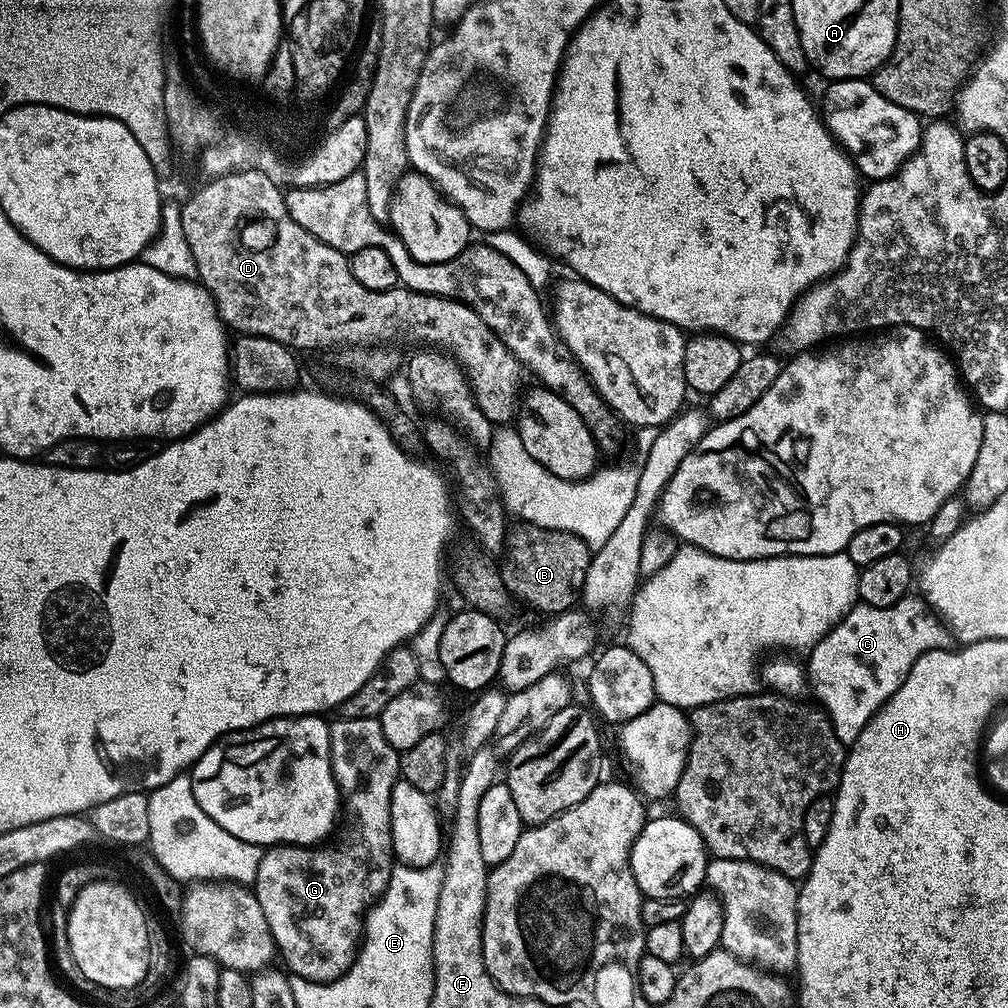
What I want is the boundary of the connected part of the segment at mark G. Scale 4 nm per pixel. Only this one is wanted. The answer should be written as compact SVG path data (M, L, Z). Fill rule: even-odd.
M336 718L336 721L333 719L329 723L328 733L336 789L343 811L348 811L349 818L356 823L356 836L364 847L364 861L361 864L340 864L339 858L332 856L331 850L323 846L313 850L308 846L277 844L264 848L254 885L258 906L262 906L262 914L266 914L279 959L284 959L283 967L292 976L301 976L310 983L322 984L346 974L355 962L364 934L365 917L390 882L394 867L390 794L400 776L400 753L390 746L390 742L386 742L386 734L382 734L379 719Z

